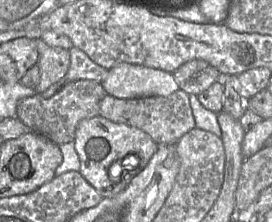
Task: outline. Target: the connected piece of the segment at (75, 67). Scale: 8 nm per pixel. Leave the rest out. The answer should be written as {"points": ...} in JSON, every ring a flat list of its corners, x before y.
{"points":[[73,46,69,52,70,66,67,73,41,94,44,98,50,98,63,86,72,81,82,79,102,82,107,76,108,70,95,63,81,49]]}

